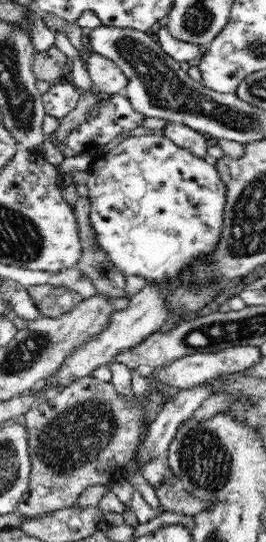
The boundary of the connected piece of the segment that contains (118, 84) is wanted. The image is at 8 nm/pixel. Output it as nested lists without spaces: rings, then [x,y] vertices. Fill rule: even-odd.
[[[93,52],[88,55],[85,66],[98,94],[111,96],[124,92],[128,78],[112,60]]]

